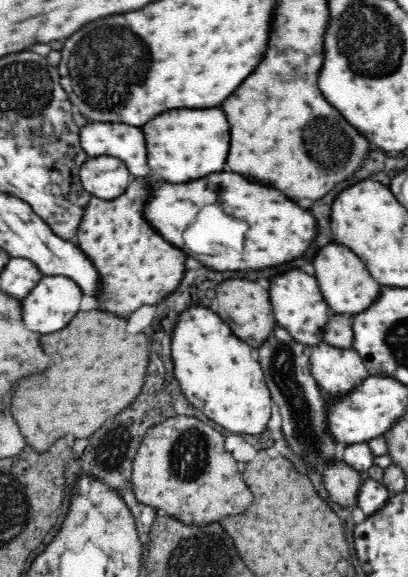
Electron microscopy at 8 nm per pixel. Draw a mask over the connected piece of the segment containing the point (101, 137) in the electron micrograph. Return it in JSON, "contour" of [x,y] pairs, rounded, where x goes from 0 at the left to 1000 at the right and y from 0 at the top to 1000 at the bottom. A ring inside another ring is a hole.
{"contour":[[[218,213],[199,224],[196,244],[221,274],[245,269],[292,272],[326,307],[355,307],[365,300],[355,234],[341,220],[277,217],[272,224],[272,217]]]}

